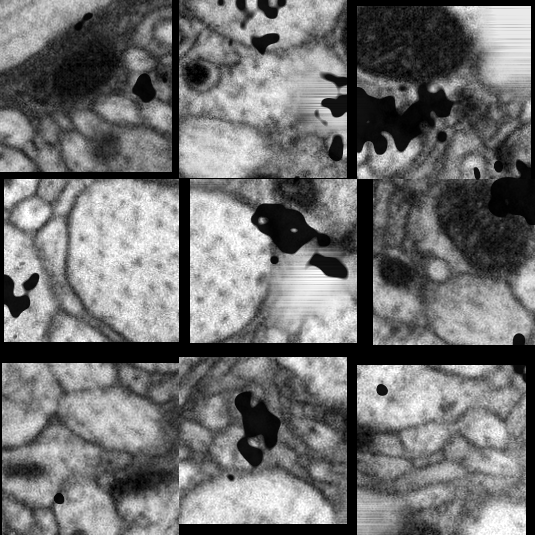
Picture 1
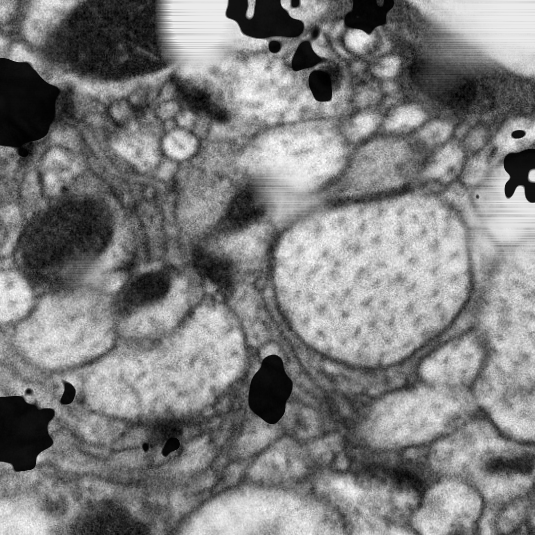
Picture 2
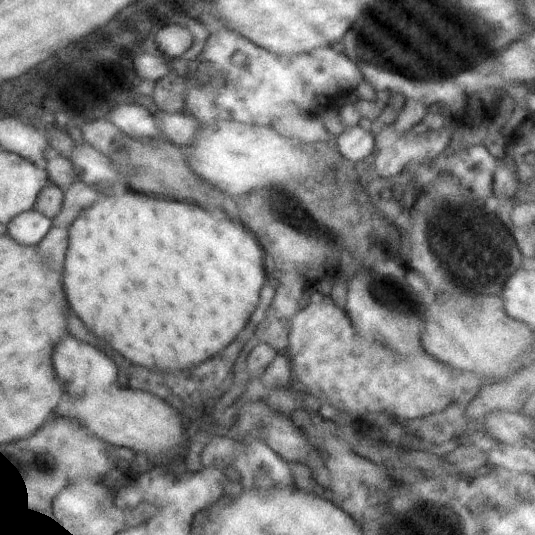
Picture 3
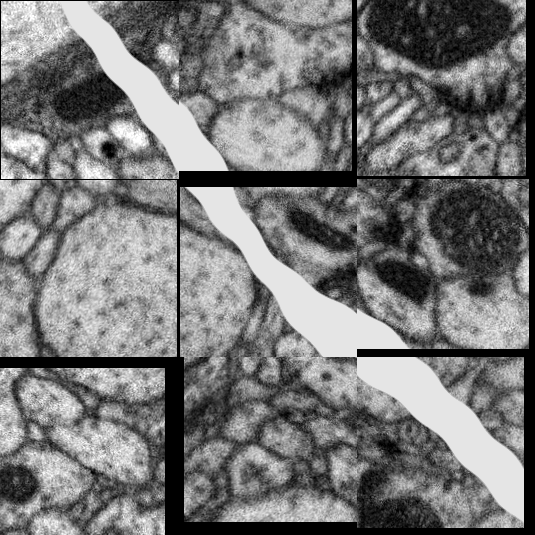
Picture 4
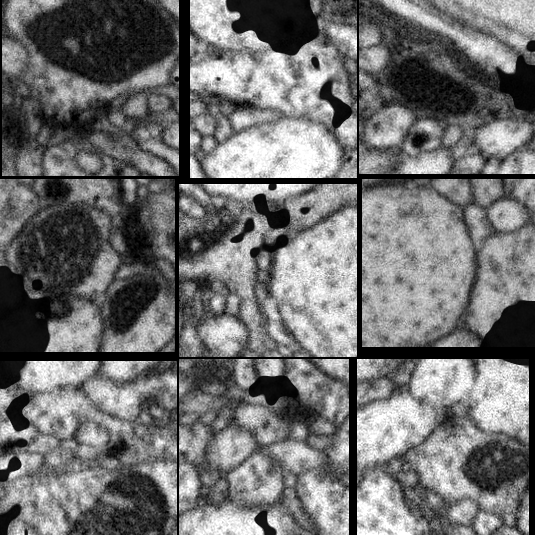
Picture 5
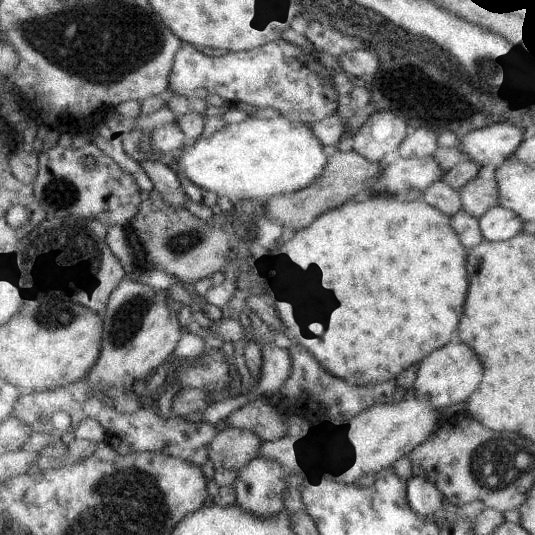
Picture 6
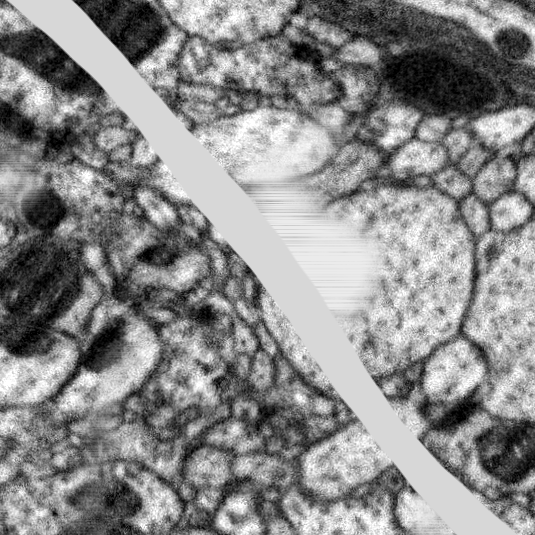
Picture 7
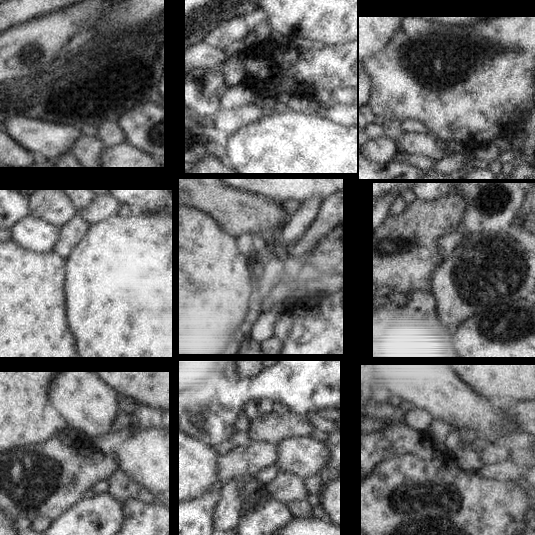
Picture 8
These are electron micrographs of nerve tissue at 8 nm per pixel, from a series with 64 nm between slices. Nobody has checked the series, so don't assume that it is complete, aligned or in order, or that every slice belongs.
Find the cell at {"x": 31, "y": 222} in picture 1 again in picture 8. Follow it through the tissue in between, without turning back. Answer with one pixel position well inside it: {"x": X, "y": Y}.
{"x": 30, "y": 234}

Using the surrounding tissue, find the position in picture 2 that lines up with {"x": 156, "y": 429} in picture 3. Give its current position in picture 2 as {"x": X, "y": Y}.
{"x": 378, "y": 429}

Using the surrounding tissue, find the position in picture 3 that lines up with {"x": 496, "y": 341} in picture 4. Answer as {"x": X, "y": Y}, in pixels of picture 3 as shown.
{"x": 486, "y": 364}

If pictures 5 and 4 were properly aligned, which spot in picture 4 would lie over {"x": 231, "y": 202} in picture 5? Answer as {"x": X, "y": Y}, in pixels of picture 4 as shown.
{"x": 307, "y": 203}

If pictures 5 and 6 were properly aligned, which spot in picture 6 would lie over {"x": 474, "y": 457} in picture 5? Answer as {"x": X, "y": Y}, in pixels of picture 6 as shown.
{"x": 481, "y": 455}

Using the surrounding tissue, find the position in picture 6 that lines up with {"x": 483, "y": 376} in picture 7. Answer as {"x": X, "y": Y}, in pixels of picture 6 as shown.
{"x": 475, "y": 383}

